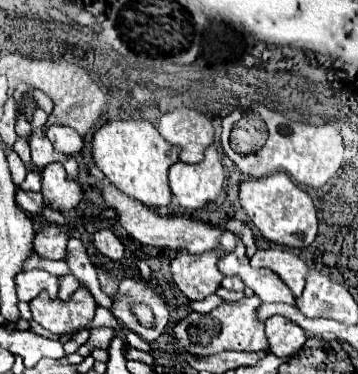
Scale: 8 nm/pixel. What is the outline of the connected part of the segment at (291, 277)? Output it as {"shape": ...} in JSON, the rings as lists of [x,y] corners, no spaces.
{"shape":[[[258,249],[256,255],[250,259],[250,265],[254,267],[268,267],[272,269],[294,293],[294,297],[300,297],[306,285],[306,273],[308,267],[302,259],[298,259],[288,249]]]}

